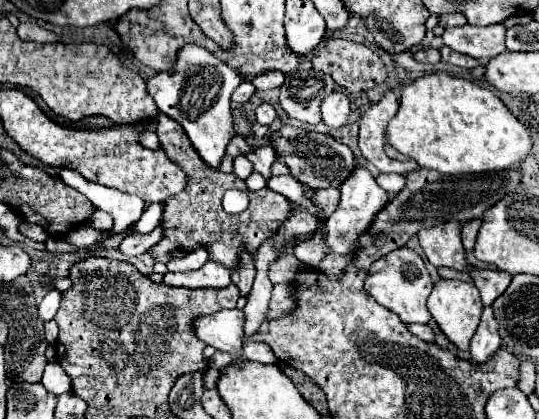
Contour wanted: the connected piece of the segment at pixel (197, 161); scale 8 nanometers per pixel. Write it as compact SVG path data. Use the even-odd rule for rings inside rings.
M159 115L157 123L157 135L161 141L161 149L167 153L167 157L177 163L185 173L187 173L187 187L183 193L169 197L165 201L165 211L161 217L161 229L163 237L157 245L153 245L147 255L155 263L169 263L173 257L173 251L183 251L191 253L201 247L207 249L209 261L215 261L223 265L229 271L239 269L241 253L247 251L251 257L257 255L257 249L269 241L271 237L277 235L277 231L283 227L283 223L289 219L293 213L293 205L287 197L271 191L271 189L261 189L261 191L249 191L249 209L245 209L241 215L227 215L221 207L221 197L227 189L245 189L245 181L241 181L235 173L223 173L213 167L209 167L199 153L195 151L193 143L189 137L185 137L185 131L177 121Z

